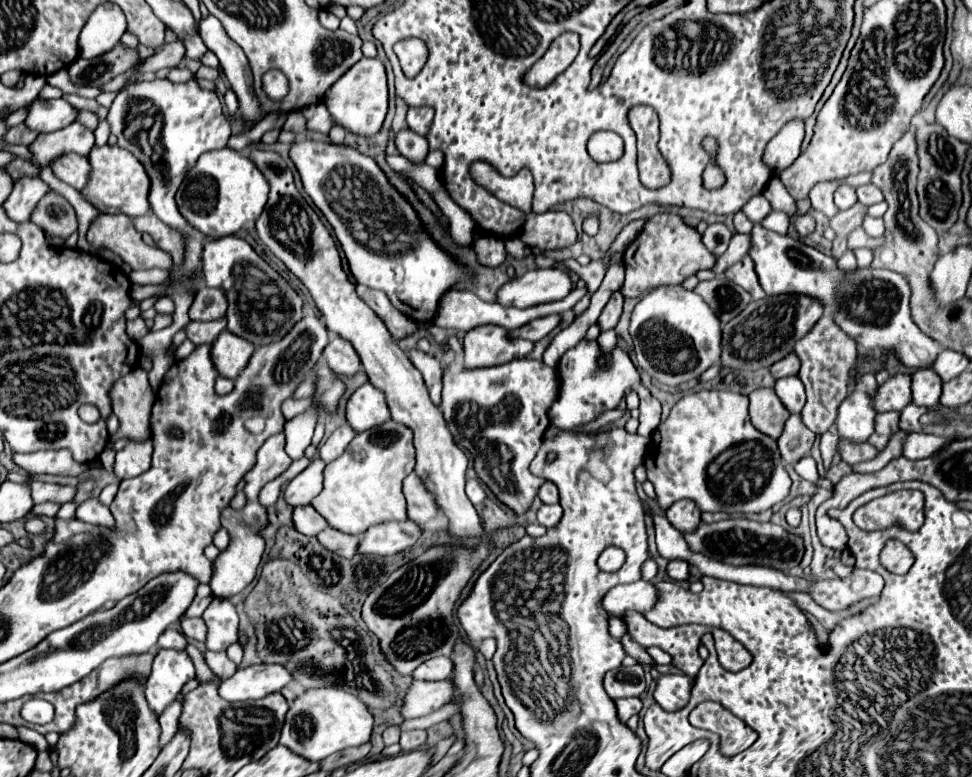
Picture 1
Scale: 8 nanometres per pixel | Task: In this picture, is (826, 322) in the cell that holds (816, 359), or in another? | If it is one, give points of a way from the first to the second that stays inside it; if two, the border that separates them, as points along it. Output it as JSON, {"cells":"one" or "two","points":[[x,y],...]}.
{"cells":"one","points":[[810,342]]}

